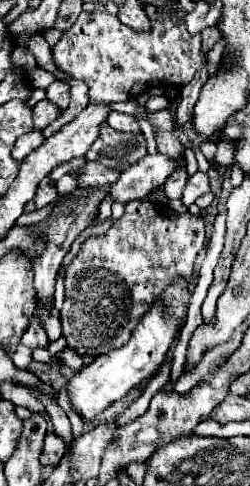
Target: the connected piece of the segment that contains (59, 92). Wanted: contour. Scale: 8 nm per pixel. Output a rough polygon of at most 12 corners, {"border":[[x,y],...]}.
{"border":[[54,82],[46,88],[46,98],[60,112],[68,106],[68,86]]}

